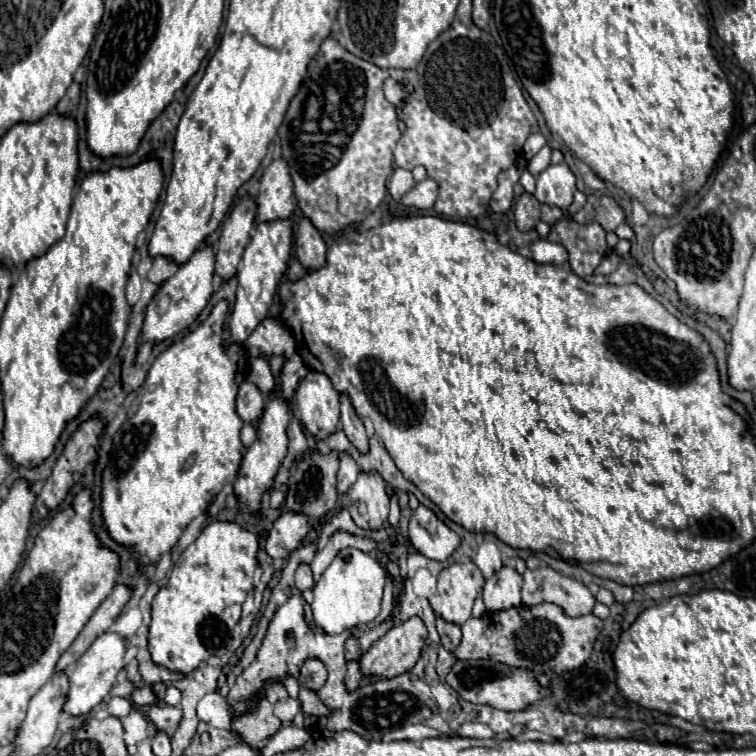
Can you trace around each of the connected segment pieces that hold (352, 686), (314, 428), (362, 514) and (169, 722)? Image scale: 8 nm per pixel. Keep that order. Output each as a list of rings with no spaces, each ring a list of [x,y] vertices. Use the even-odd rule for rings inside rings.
[[[349,662],[347,664],[347,674],[345,674],[345,686],[349,692],[355,692],[363,674],[359,672],[359,662]]]
[[[309,372],[295,391],[294,395],[294,414],[301,424],[305,426],[305,430],[317,438],[323,440],[331,434],[335,434],[339,430],[339,394],[335,392],[335,388],[331,386],[331,380],[319,372]]]
[[[359,474],[357,482],[347,492],[349,512],[353,522],[363,530],[383,528],[389,514],[389,496],[385,492],[385,480],[377,474]]]
[[[151,706],[149,708],[149,718],[161,732],[165,732],[167,736],[173,736],[177,726],[179,726],[179,720],[183,718],[183,712],[175,706],[165,706],[165,708]]]

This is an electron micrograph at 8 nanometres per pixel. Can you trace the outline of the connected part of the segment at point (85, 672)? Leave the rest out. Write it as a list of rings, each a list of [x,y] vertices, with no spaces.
[[[113,632],[101,634],[79,658],[75,670],[69,676],[69,692],[63,704],[63,712],[69,716],[83,716],[89,714],[95,706],[99,706],[101,700],[109,694],[119,670],[123,668],[123,654],[125,654],[125,640],[119,634]]]

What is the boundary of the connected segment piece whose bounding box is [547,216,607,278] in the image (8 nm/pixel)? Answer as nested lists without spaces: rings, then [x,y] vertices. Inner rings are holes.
[[[563,216],[551,226],[551,234],[547,238],[567,248],[571,270],[581,278],[591,276],[607,254],[605,230],[597,222],[579,224],[569,216]]]

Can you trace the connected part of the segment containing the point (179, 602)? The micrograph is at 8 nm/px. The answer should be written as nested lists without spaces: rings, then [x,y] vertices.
[[[211,522],[203,528],[199,538],[187,546],[187,550],[179,556],[179,562],[173,566],[173,572],[165,584],[153,598],[153,620],[149,626],[149,654],[151,660],[163,668],[173,672],[191,674],[211,656],[225,652],[227,642],[231,640],[233,628],[239,624],[241,606],[251,590],[251,580],[257,568],[257,536],[243,530],[231,522]]]

